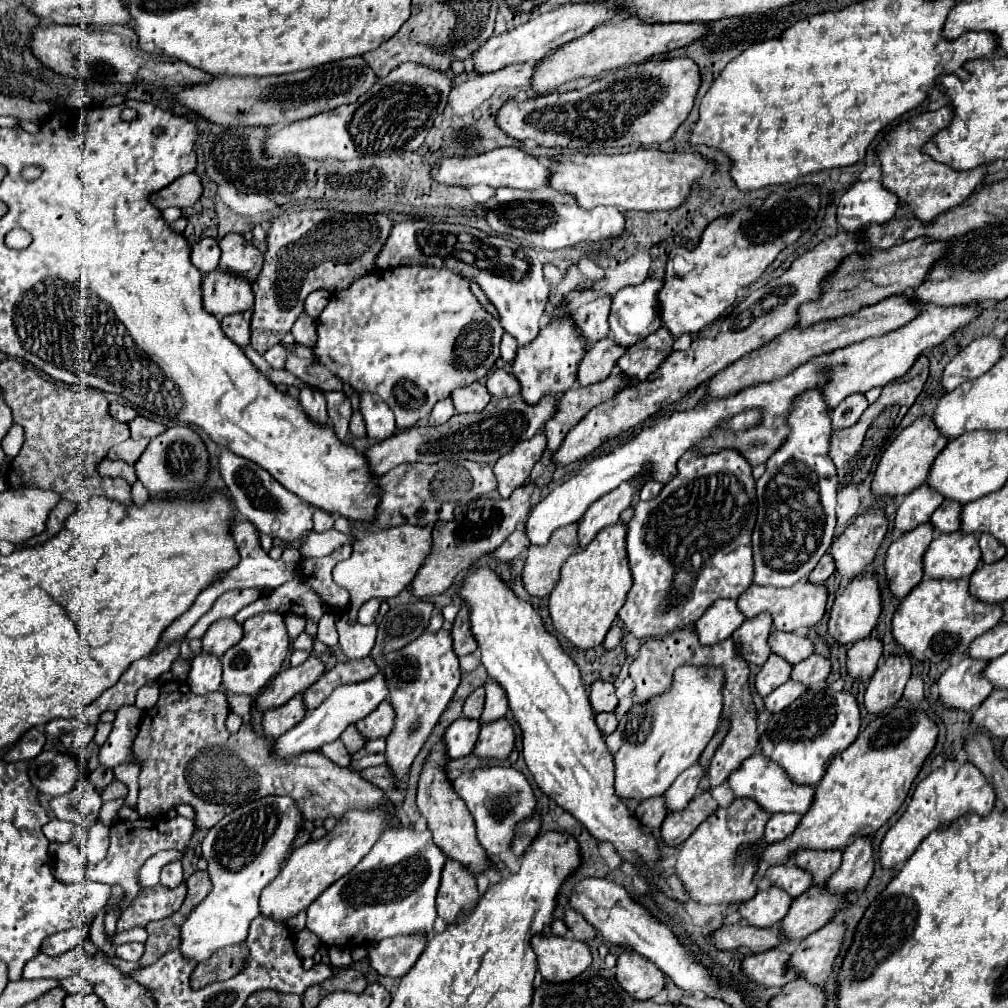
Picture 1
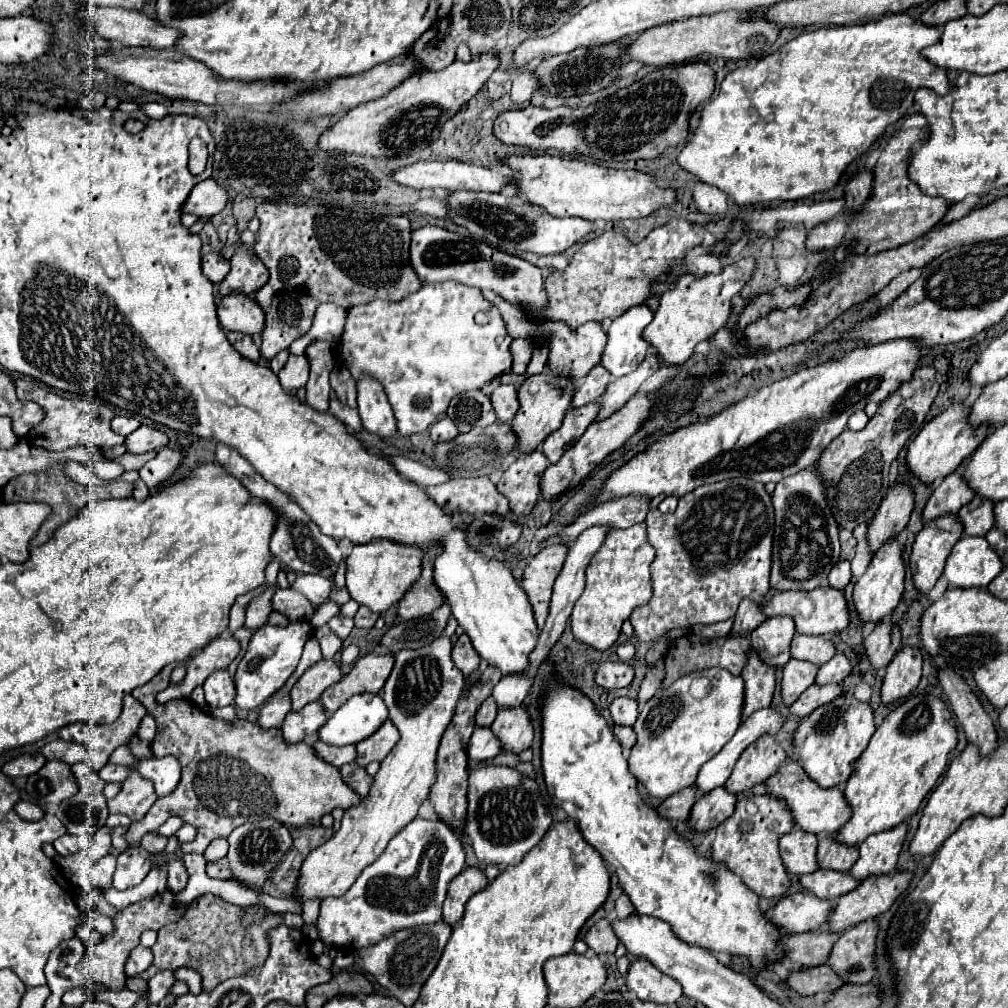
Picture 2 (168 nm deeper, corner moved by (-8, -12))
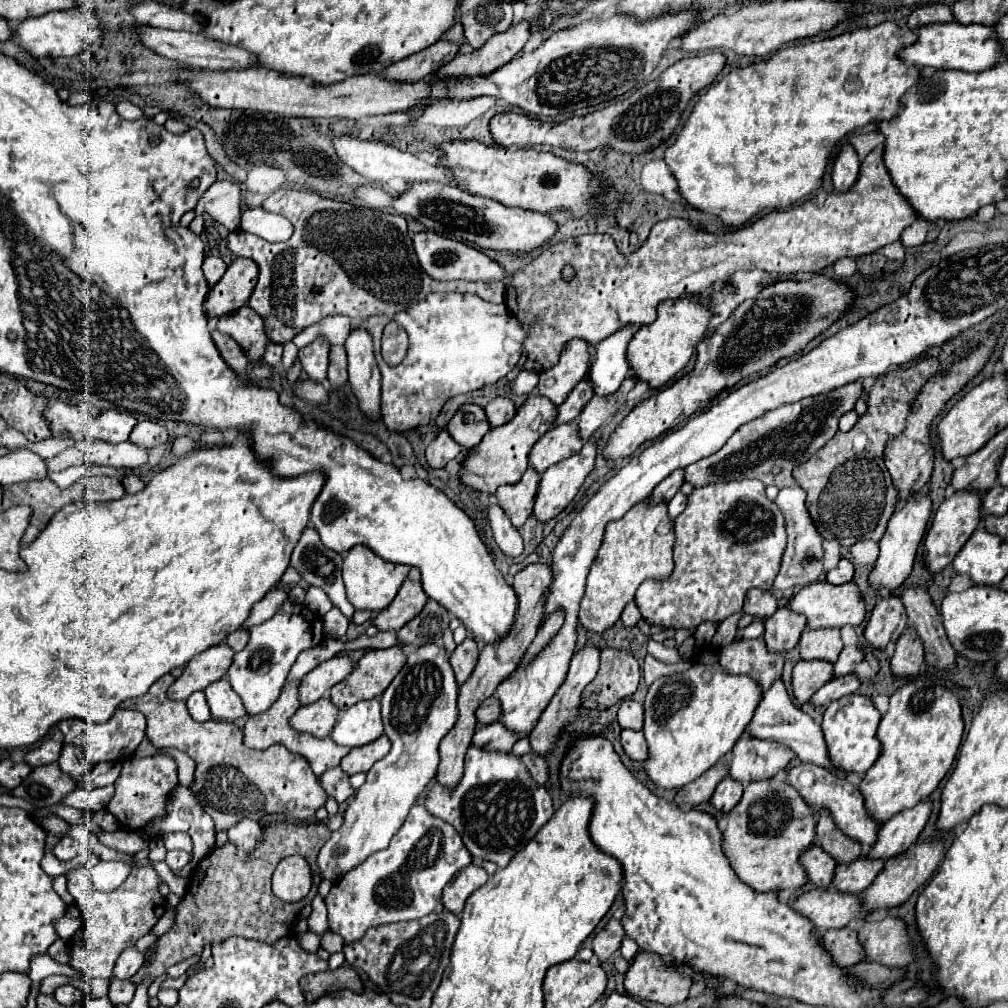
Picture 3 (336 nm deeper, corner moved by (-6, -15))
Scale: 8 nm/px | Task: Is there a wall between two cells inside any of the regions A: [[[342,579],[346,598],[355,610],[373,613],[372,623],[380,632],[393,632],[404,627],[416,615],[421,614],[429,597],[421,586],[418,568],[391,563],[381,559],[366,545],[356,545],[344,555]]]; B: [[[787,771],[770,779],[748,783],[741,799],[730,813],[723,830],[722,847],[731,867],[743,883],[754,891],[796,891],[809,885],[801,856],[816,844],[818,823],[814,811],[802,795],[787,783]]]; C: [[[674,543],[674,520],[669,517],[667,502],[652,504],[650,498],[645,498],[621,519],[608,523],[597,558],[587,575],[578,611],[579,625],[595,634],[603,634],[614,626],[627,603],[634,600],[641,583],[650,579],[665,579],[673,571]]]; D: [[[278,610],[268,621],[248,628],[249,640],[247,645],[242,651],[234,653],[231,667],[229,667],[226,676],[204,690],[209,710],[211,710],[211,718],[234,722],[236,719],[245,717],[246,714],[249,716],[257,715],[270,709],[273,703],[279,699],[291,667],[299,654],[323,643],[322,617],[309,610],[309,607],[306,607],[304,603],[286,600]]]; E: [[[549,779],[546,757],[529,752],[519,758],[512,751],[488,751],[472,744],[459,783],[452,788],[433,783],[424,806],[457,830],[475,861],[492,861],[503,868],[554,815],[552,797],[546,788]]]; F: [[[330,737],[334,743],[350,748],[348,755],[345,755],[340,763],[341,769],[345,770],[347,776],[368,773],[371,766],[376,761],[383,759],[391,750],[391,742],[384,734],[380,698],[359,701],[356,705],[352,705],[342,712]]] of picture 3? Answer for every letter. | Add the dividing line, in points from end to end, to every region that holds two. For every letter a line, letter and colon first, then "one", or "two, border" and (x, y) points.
A: two, border (411, 568), (395, 596), (384, 608), (373, 614)
B: one
C: one
D: two, border (225, 676), (232, 690), (243, 703), (246, 713)
E: two, border (520, 757), (530, 776), (536, 782), (545, 786)
F: two, border (383, 733), (366, 744), (350, 748)

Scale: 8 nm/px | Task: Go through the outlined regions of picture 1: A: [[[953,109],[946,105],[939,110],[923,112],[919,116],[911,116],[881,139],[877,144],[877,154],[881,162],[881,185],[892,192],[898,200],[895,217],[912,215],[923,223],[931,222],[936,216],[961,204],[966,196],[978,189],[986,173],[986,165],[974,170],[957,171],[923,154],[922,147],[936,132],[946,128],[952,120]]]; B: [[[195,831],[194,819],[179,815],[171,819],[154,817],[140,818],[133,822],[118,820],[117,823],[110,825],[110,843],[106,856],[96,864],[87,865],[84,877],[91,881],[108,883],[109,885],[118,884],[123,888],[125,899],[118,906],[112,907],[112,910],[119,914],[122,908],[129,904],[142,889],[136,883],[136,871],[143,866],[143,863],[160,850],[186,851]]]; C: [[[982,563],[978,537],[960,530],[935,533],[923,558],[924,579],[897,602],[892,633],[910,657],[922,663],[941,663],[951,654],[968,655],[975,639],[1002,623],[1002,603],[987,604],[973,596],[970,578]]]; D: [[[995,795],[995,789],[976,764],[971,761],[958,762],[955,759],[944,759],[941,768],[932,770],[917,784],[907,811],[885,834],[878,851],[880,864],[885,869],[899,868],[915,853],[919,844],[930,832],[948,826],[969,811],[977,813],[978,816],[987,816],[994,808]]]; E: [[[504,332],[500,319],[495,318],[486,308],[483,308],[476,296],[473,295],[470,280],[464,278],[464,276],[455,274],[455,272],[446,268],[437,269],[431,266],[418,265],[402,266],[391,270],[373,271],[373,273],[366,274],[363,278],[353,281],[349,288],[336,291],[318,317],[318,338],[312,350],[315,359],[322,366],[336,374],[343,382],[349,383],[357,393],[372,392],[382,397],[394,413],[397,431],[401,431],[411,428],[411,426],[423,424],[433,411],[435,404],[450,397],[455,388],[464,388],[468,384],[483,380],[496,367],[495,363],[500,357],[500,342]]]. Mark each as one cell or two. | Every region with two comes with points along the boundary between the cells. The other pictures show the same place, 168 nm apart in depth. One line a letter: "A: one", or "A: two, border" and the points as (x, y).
A: one
B: one
C: two, border (924, 579), (947, 579), (969, 579)
D: one
E: one

